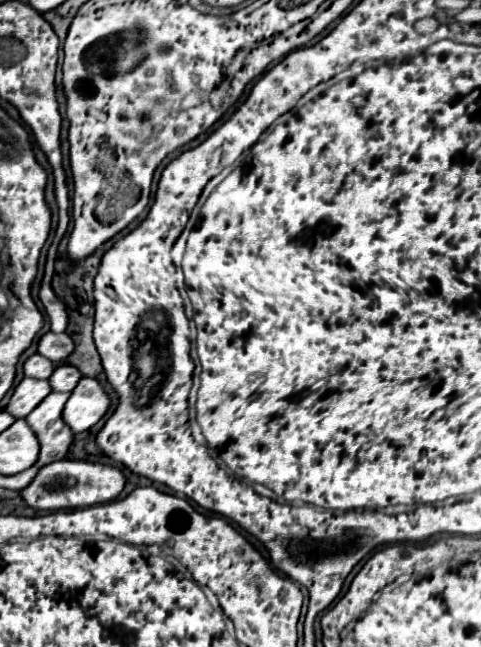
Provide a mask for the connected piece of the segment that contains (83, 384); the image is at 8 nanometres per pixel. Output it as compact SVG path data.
M82 377L66 401L62 419L74 433L80 433L96 425L106 413L108 405L110 399L100 383L96 379Z

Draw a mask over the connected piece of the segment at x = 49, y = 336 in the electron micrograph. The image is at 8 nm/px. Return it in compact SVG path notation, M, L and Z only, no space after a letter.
M46 333L38 341L38 353L52 363L64 361L74 351L74 343L66 333Z

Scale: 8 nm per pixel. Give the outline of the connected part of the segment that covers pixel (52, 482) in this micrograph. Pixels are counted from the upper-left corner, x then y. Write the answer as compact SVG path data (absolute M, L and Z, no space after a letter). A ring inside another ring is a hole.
M54 461L50 465L44 465L32 483L20 491L20 497L30 505L32 509L40 511L60 511L60 509L80 509L80 507L92 507L100 503L108 503L120 495L124 489L124 473L118 467L102 465L102 463L86 463L86 461Z

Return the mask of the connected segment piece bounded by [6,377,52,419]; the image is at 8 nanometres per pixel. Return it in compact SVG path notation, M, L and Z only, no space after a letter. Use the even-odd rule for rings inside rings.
M22 379L20 385L14 389L8 405L6 405L6 411L10 415L14 415L16 419L18 417L26 417L48 393L50 393L50 385L48 381L40 381L40 379Z

